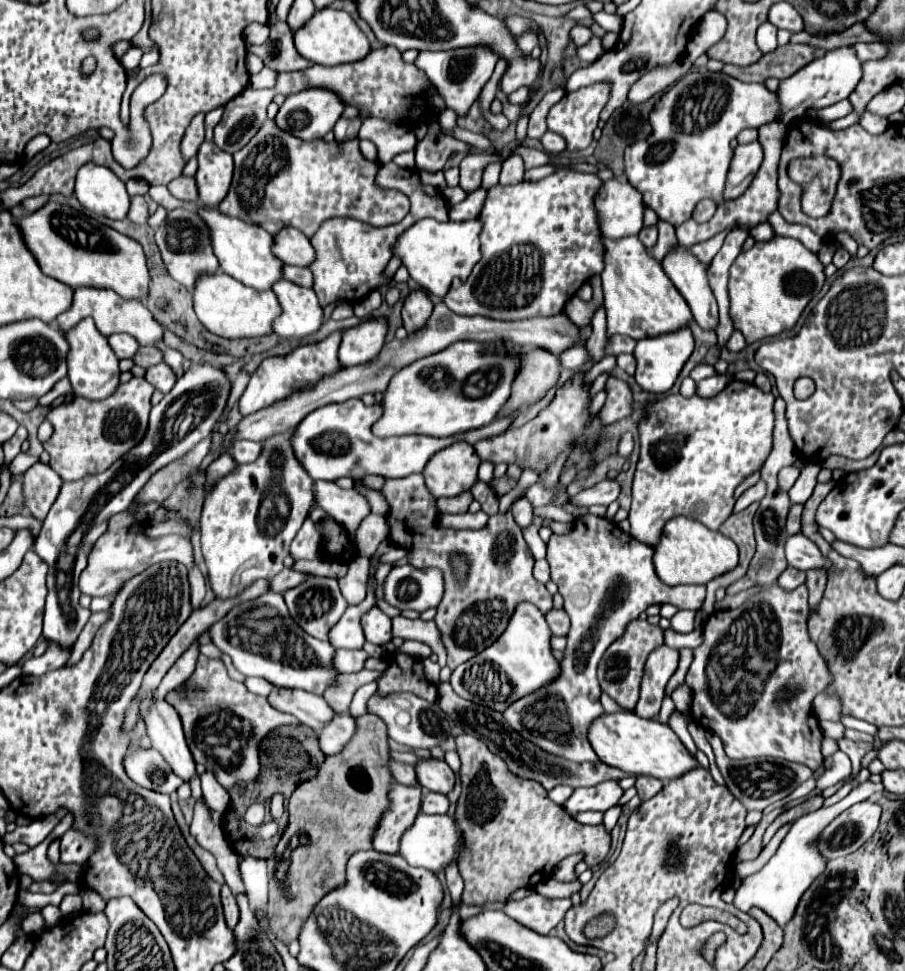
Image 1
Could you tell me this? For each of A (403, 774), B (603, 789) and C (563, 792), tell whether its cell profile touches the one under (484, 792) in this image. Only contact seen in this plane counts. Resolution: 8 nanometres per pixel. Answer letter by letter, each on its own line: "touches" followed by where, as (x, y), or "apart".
A: apart
B: touches (566, 811)
C: touches (552, 800)

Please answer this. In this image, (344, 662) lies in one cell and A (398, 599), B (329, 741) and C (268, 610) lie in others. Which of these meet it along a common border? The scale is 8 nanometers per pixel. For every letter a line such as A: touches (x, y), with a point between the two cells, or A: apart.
A: apart
B: apart
C: touches (331, 662)

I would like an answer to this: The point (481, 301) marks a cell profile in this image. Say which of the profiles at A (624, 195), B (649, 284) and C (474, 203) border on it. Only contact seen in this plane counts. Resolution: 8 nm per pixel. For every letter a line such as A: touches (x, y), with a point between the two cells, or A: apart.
A: touches (597, 211)
B: touches (604, 255)
C: touches (482, 204)

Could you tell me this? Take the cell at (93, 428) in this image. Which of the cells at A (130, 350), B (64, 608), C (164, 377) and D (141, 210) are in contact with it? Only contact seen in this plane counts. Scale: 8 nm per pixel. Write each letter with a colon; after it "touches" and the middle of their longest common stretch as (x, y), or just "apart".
A: apart
B: touches (119, 457)
C: touches (150, 383)
D: apart

